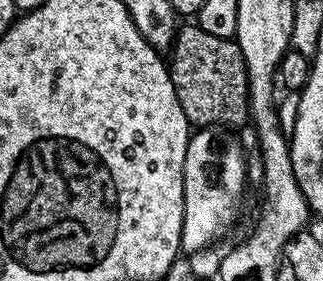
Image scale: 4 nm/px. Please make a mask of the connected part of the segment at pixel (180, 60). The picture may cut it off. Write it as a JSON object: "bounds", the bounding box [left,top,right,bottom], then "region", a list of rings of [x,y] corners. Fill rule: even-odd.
{"bounds":[169,23,250,127],"region":[[[197,23],[184,24],[170,47],[169,68],[181,111],[185,111],[191,126],[236,127],[248,124],[250,103],[247,100],[246,63],[235,39],[217,39],[217,35],[201,31]]]}

